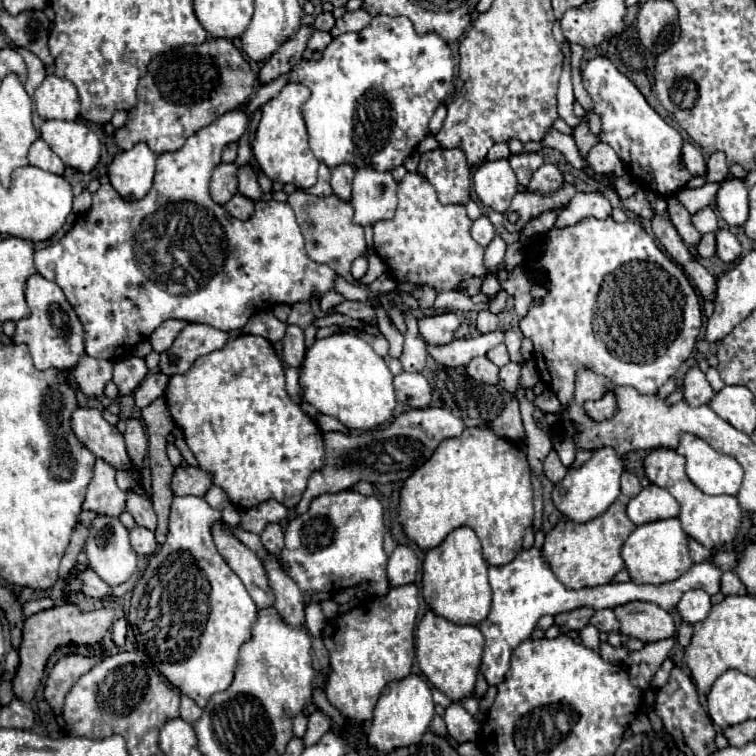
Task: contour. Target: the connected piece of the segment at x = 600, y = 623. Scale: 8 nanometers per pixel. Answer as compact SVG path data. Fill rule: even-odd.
M605 608L605 610L597 610L593 616L591 616L591 624L599 630L599 632L617 632L619 630L619 622L613 614L611 608Z

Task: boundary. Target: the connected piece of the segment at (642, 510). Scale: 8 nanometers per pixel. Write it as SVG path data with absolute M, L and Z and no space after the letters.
M649 484L643 488L629 504L627 504L627 516L633 524L649 524L657 520L675 518L679 514L677 500L665 490L655 484Z

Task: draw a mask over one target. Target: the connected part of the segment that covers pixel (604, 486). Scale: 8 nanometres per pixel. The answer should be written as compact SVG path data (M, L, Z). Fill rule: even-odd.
M613 448L597 450L583 466L571 468L567 476L555 484L551 500L555 508L573 522L589 522L601 516L619 496L619 476L623 472L623 460L617 458Z

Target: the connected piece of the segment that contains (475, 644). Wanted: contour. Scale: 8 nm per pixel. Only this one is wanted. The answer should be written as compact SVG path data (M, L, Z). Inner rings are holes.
M427 612L417 628L417 662L423 676L443 692L451 702L461 702L463 698L473 696L475 678L481 664L485 638L477 626L457 626L433 612Z

